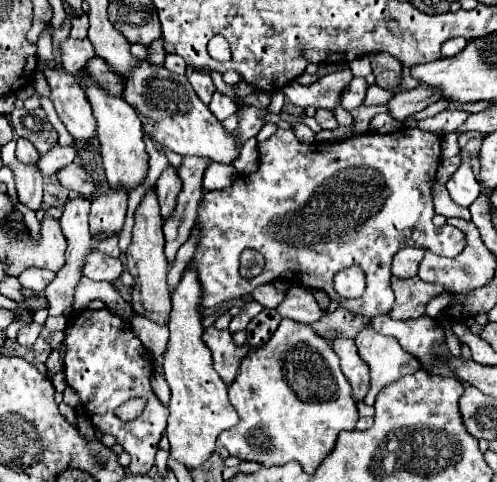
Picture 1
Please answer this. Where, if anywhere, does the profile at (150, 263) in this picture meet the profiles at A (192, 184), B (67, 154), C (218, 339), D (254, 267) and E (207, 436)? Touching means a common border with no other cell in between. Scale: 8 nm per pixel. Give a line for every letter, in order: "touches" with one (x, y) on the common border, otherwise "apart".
A: touches (164, 243)
B: apart
C: apart
D: apart
E: touches (171, 307)

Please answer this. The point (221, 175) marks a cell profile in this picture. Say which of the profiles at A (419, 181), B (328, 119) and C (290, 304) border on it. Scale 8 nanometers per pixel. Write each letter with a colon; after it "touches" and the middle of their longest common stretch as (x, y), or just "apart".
A: touches (222, 189)
B: apart
C: apart

